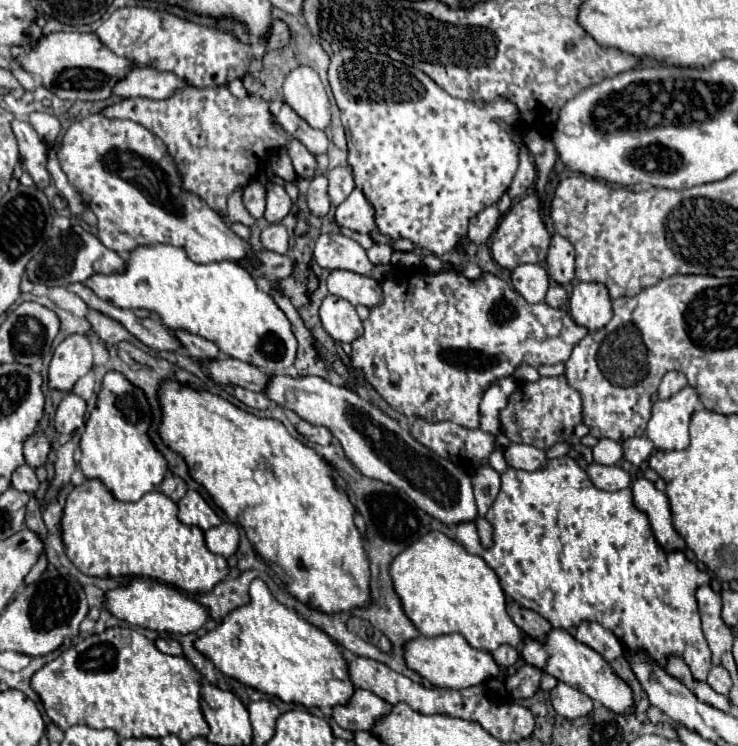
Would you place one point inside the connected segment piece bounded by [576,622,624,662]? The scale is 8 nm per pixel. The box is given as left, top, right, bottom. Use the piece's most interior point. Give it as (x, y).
(592, 634)

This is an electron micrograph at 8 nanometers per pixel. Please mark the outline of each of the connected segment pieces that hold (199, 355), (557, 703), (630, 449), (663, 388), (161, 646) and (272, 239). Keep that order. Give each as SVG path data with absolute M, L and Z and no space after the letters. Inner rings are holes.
M174 330L174 336L180 340L182 348L186 350L188 356L192 356L194 360L212 360L218 356L218 346L202 336L190 334L186 330Z
M558 682L558 686L550 692L550 700L552 700L554 710L568 720L582 718L582 716L590 714L594 708L594 702L584 692L576 690L564 682Z
M638 436L638 438L624 440L622 448L624 448L624 460L628 460L634 466L638 466L644 460L648 460L648 456L654 450L654 444L646 436Z
M672 370L672 372L668 372L668 374L662 378L662 384L660 384L660 388L658 388L658 396L660 396L660 398L670 398L670 396L674 396L676 392L680 392L680 390L686 388L686 386L688 386L686 376L684 376L682 372Z
M164 636L164 638L156 638L156 648L160 650L160 652L164 652L164 654L172 654L172 656L182 656L182 648L180 648L180 644L176 642L176 640L172 640L172 638L168 638L168 636Z
M270 224L268 228L264 228L260 240L266 250L272 250L278 254L286 254L288 250L288 232L282 224Z

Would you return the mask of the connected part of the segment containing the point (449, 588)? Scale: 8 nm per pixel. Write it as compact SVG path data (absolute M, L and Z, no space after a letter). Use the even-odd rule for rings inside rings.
M428 532L410 544L394 558L390 576L406 616L422 636L460 632L470 646L484 652L494 652L502 644L516 648L522 642L522 632L506 610L506 596L496 572L446 534Z

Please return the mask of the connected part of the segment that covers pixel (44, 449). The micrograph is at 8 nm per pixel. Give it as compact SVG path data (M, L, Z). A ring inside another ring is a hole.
M34 432L26 442L24 442L24 458L30 468L40 468L46 466L50 454L50 442L44 436L44 432Z

